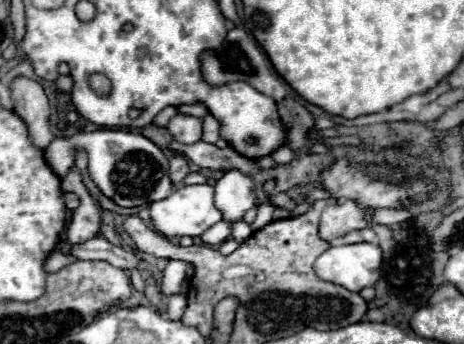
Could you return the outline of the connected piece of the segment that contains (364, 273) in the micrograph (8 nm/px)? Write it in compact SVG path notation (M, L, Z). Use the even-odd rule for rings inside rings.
M374 243L336 245L314 261L314 271L322 281L360 291L372 287L380 279L382 249Z

